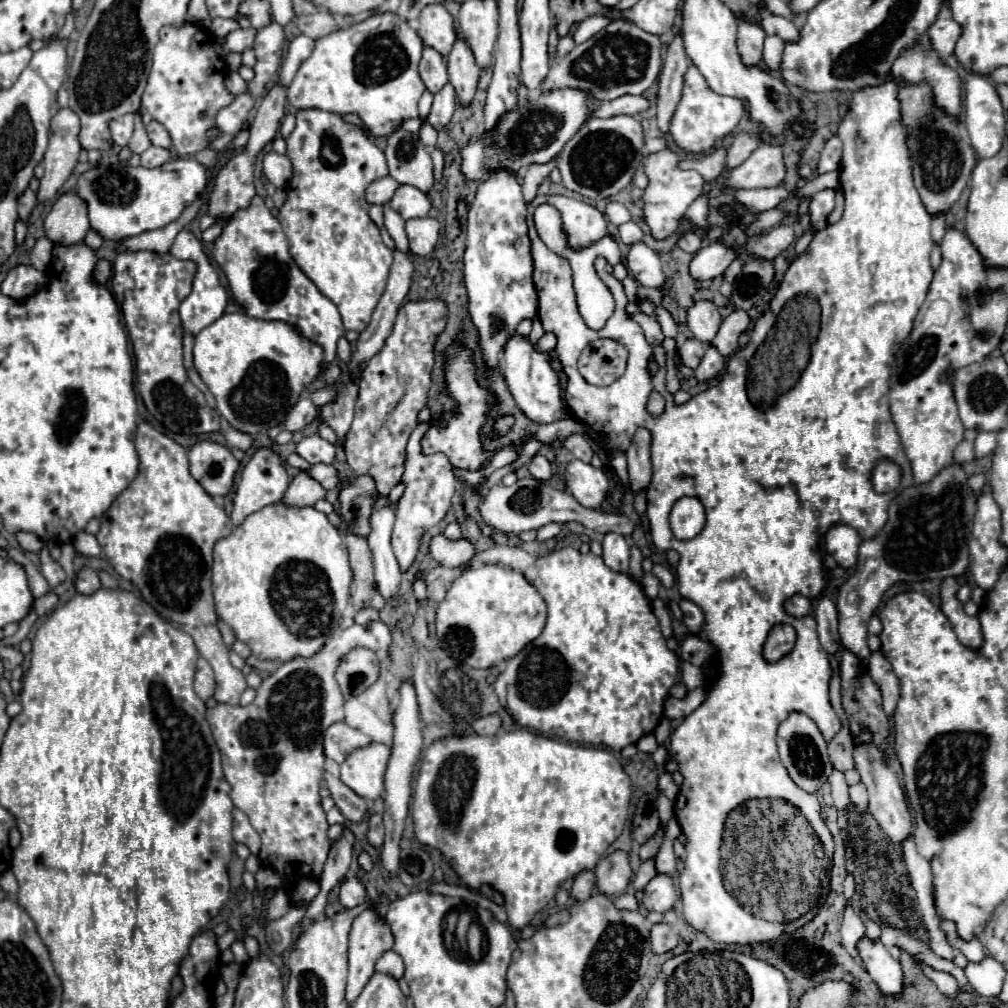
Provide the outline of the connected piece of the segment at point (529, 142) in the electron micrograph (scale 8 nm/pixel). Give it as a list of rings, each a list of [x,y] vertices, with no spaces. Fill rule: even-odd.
[[[562,87],[540,93],[536,101],[526,101],[524,105],[516,105],[516,109],[506,111],[494,129],[484,131],[480,137],[472,137],[462,149],[460,171],[470,181],[484,181],[488,173],[496,173],[500,169],[518,175],[522,169],[534,165],[550,163],[558,157],[562,147],[576,135],[576,131],[590,119],[594,113],[596,97],[590,91]]]

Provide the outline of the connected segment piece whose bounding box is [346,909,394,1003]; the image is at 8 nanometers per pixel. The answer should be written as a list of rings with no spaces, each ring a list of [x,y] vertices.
[[[372,909],[362,911],[350,931],[348,945],[348,985],[346,985],[346,1001],[354,1003],[362,993],[370,977],[374,975],[376,959],[392,949],[394,937],[384,919],[380,919]]]

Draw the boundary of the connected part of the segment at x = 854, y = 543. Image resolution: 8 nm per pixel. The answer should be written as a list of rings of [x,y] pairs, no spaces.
[[[834,525],[826,533],[826,551],[836,559],[842,569],[850,569],[858,563],[860,535],[848,525]]]

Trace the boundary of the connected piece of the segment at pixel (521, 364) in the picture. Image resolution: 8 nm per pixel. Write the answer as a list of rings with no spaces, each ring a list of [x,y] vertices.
[[[514,333],[506,341],[504,351],[502,351],[500,369],[502,369],[502,375],[504,375],[506,383],[508,383],[510,393],[516,399],[516,405],[522,409],[522,413],[528,419],[544,425],[544,423],[554,423],[554,421],[570,417],[570,413],[566,409],[566,403],[560,397],[562,389],[560,389],[558,373],[550,367],[548,355],[546,353],[538,353],[528,337]]]

